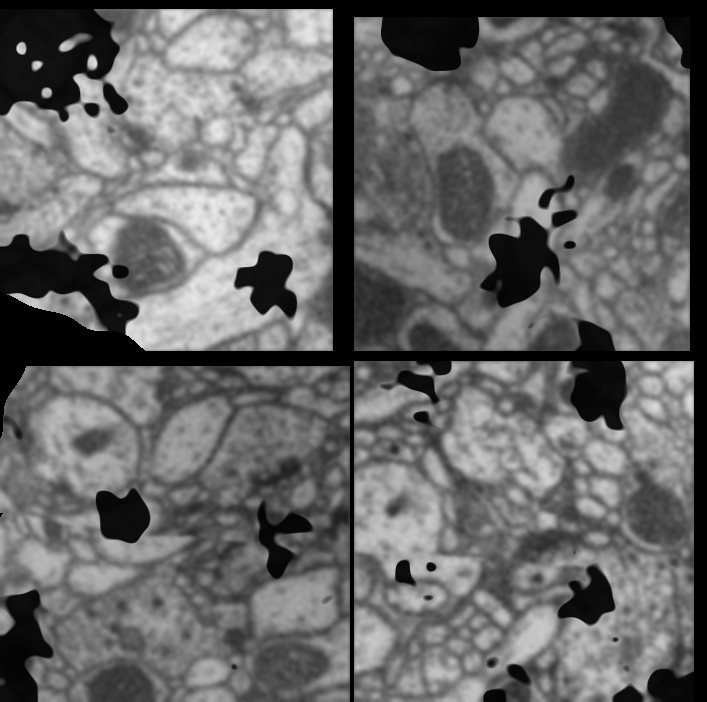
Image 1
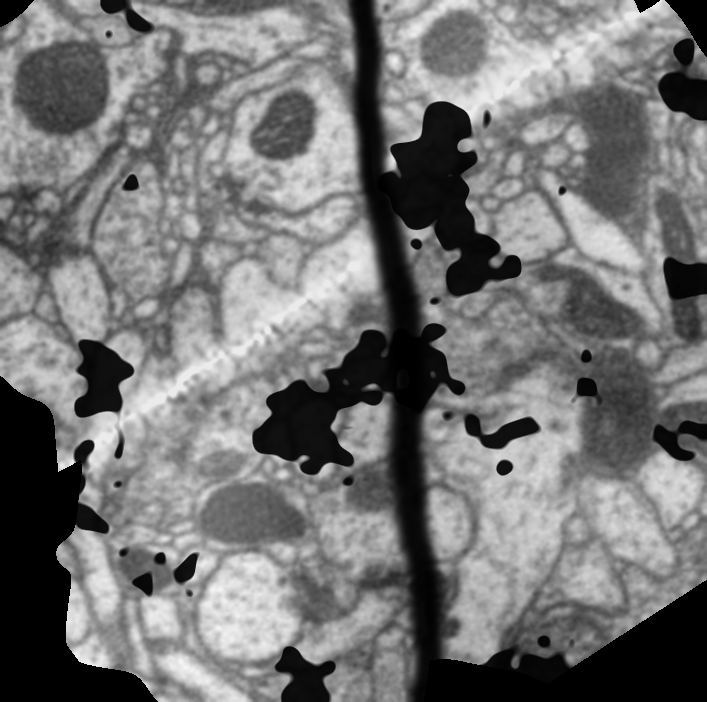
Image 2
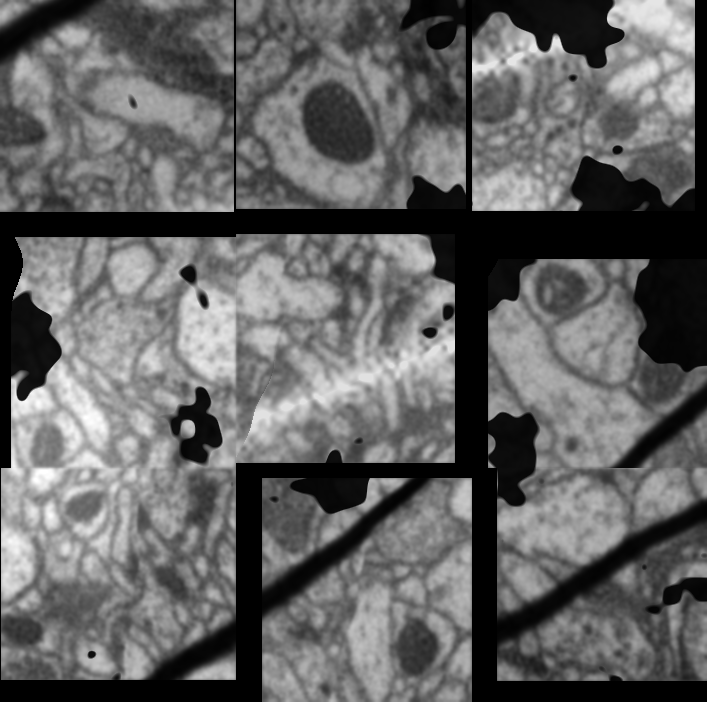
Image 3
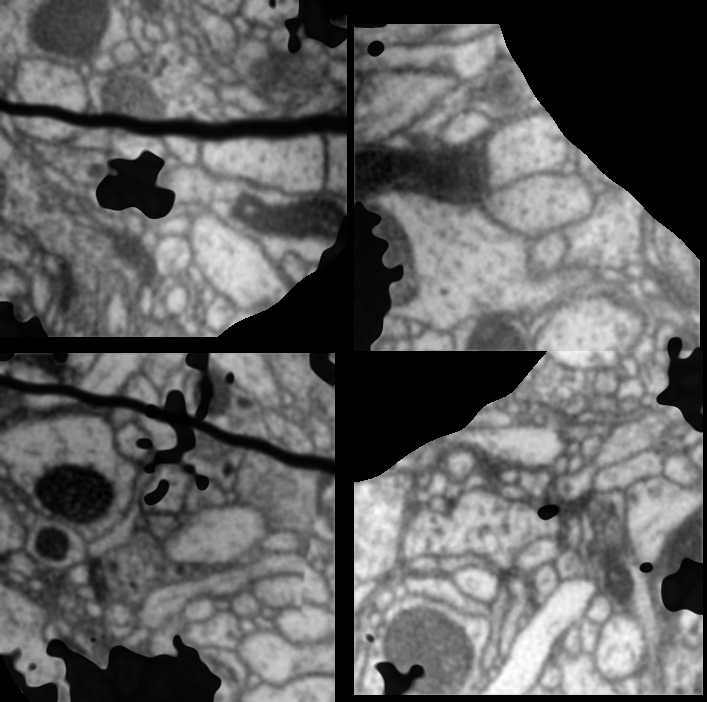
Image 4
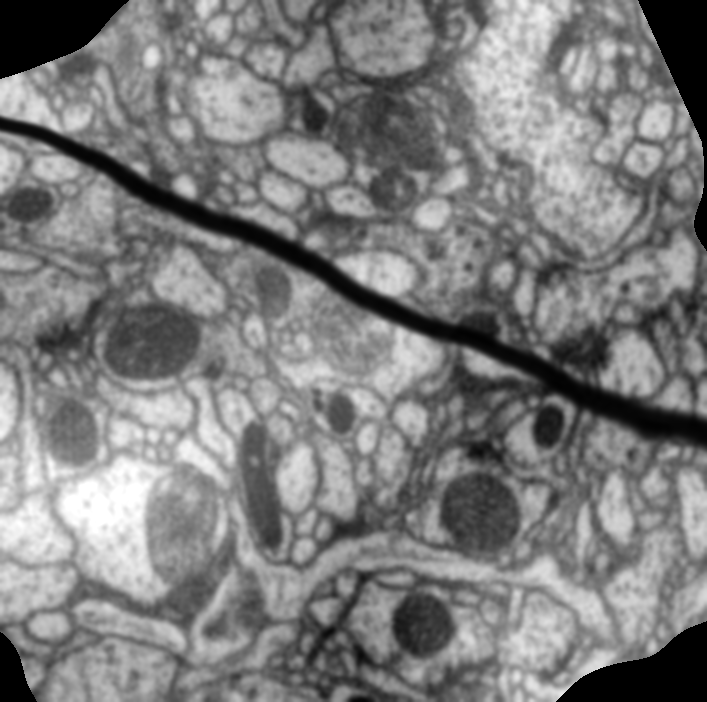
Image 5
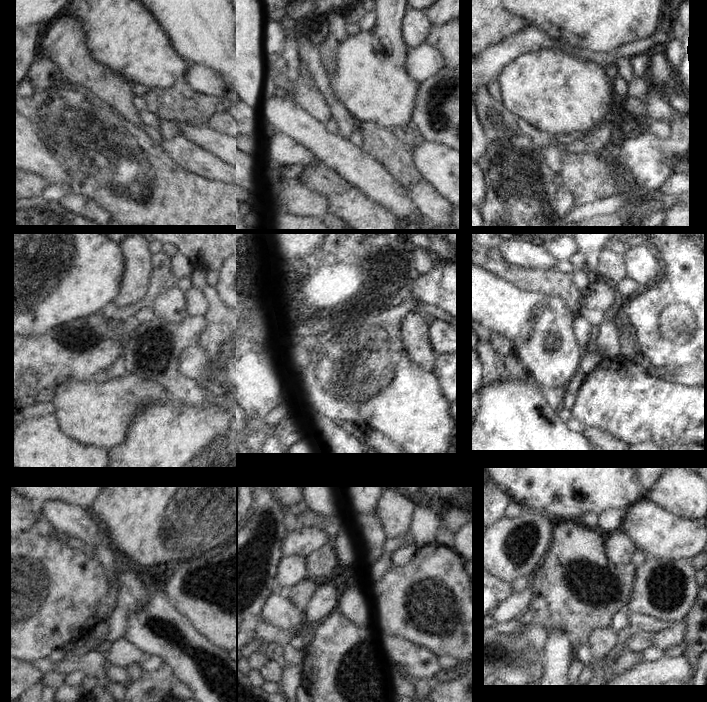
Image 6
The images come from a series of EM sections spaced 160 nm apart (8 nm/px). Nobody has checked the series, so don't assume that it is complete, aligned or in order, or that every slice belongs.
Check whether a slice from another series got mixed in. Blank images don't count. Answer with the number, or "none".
none

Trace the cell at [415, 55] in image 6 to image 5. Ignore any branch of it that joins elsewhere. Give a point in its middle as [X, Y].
[269, 59]

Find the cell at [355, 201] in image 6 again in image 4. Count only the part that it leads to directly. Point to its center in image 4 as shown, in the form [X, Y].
[292, 590]

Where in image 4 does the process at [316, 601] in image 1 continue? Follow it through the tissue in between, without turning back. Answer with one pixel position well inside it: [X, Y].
[215, 536]

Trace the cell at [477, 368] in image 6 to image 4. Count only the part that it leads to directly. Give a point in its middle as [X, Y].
[130, 442]

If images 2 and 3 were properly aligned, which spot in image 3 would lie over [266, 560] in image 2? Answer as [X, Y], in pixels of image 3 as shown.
[28, 587]

